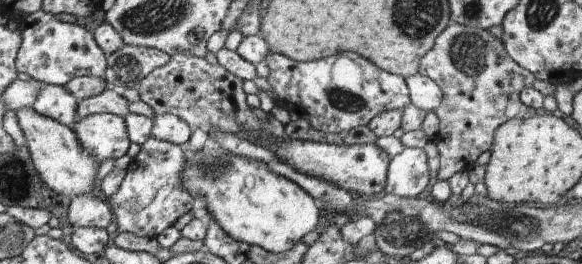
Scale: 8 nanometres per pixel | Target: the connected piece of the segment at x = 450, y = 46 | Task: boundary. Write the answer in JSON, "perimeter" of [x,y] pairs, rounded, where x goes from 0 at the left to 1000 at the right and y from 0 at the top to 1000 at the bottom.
{"perimeter":[[[771,87],[751,136],[744,178],[723,220],[720,280],[739,292],[763,352],[758,398],[746,420],[756,458],[756,485],[742,530],[753,557],[756,636],[754,682],[768,686],[789,648],[809,644],[826,580],[845,561],[852,489],[881,447],[905,451],[916,443],[919,409],[904,402],[893,371],[899,333],[912,333],[921,292],[881,231],[869,197],[861,148],[847,136],[840,114],[809,106],[787,87]]]}

